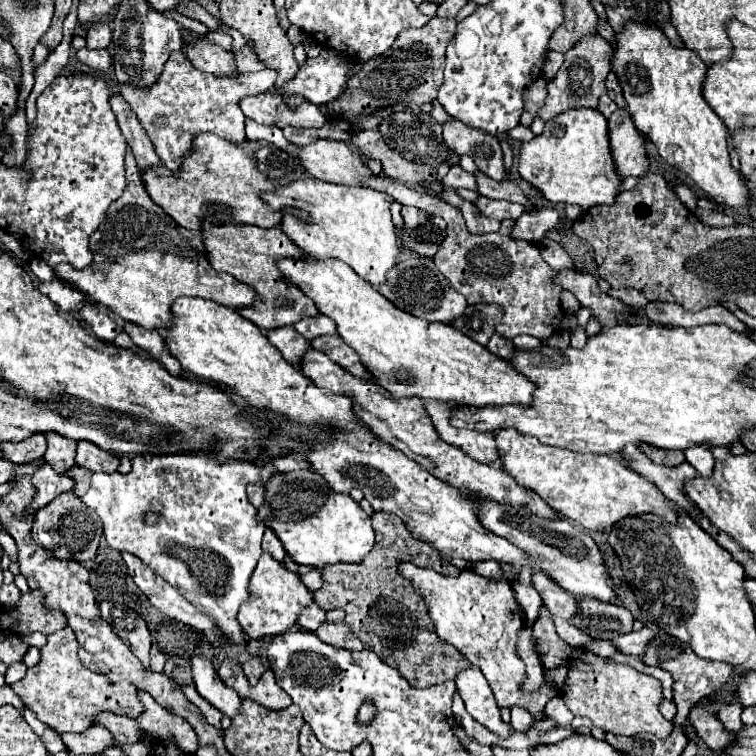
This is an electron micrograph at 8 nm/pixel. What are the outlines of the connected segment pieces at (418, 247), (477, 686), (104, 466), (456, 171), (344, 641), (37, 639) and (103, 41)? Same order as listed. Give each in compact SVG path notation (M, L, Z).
M402 206L402 216L406 222L406 240L402 246L418 252L420 256L432 258L446 236L446 222L414 206Z
M472 666L468 670L464 670L462 674L458 674L458 680L454 680L458 686L458 692L466 704L468 714L480 722L484 728L488 728L490 732L508 738L512 736L512 726L502 722L500 716L500 708L496 704L496 698L484 678L484 674Z
M80 440L76 450L76 464L92 472L112 473L117 471L120 458L108 450L98 448L92 442Z
M454 164L450 168L450 172L442 178L442 184L448 186L448 188L470 188L470 190L476 190L474 176L470 172L462 170L460 164Z
M326 622L316 630L316 636L338 648L362 650L362 642L350 632L346 622Z
M32 632L32 634L16 634L22 642L26 642L28 646L38 646L42 648L46 644L46 636L40 634L40 632Z
M96 22L88 28L86 34L86 42L90 50L98 50L98 48L108 48L112 44L112 30L108 24L104 22Z

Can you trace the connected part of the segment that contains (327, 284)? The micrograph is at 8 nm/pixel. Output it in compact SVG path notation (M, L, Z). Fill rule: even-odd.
M304 256L304 260L282 260L282 262L278 262L278 268L282 270L282 274L284 274L284 278L286 278L288 282L296 284L308 298L312 298L312 300L316 302L320 314L330 316L330 318L336 322L340 338L342 338L348 346L352 346L352 348L358 352L360 360L362 360L362 362L368 366L368 370L374 374L376 382L378 382L380 386L384 386L392 396L396 396L396 398L410 398L410 396L418 396L418 398L436 398L436 400L446 400L446 402L454 402L454 404L462 404L462 406L508 406L508 404L514 404L514 406L526 408L526 406L532 404L532 396L534 396L536 384L530 382L526 376L522 376L508 360L504 360L504 358L492 354L486 346L474 342L472 338L466 338L466 334L460 334L460 330L454 330L450 324L442 324L442 322L432 322L432 324L428 324L426 320L420 320L420 318L412 316L412 314L406 314L406 312L398 310L398 308L396 308L392 302L388 302L374 286L370 286L370 282L358 278L358 274L356 274L354 270L350 270L350 266L346 266L344 262L314 262L314 258Z

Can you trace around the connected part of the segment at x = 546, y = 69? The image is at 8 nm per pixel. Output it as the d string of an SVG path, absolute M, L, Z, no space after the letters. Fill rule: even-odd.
M551 51L547 55L547 60L542 69L542 77L546 80L552 80L564 61L564 55L559 52Z

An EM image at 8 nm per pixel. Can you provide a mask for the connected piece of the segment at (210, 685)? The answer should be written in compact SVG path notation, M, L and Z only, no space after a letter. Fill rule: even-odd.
M200 656L192 658L192 678L198 694L206 698L214 708L218 708L224 716L234 718L240 714L242 698L220 680L210 660Z

